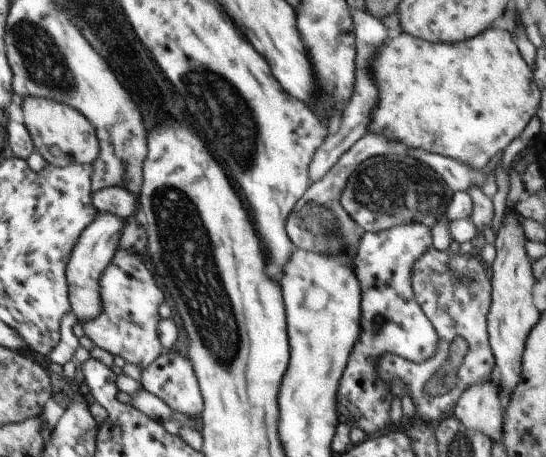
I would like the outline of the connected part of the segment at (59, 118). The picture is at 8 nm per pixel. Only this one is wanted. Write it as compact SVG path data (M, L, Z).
M23 96L21 108L24 126L31 136L34 149L49 163L57 167L71 164L92 164L99 158L99 140L91 122L73 106L37 96Z

